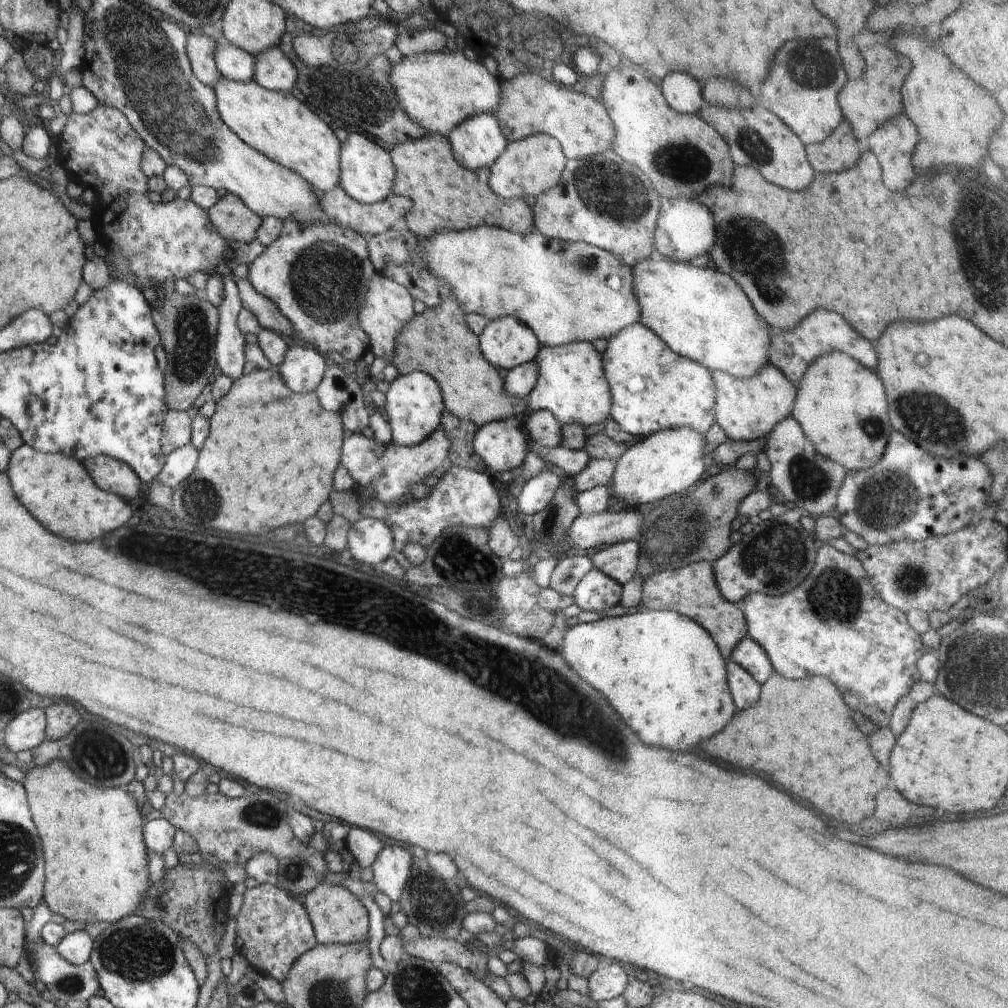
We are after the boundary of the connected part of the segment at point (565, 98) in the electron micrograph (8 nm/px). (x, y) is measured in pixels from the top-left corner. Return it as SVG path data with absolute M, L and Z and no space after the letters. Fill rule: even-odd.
M526 71L502 82L499 105L496 105L493 115L504 138L514 142L536 132L546 132L562 144L566 158L586 158L608 150L615 137L615 128L602 102L544 78Z

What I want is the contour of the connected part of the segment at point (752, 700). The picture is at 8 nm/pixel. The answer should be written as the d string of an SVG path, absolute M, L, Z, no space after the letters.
M728 660L726 668L730 694L737 710L746 710L752 704L756 704L758 696L762 692L760 690L761 684L756 682L756 679L752 678L747 670L744 670L742 666L734 661Z

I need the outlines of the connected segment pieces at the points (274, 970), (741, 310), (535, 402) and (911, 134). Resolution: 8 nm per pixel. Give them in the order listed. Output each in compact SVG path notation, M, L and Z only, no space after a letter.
M270 883L246 890L236 928L240 940L238 952L257 972L272 976L279 983L285 980L294 961L318 944L305 906L283 888Z
M648 257L648 260L638 262L636 266L632 267L632 288L634 294L636 294L638 306L640 306L640 322L642 322L644 326L648 326L654 334L658 334L676 354L686 356L686 358L690 358L690 360L694 360L694 362L698 362L698 364L704 364L708 370L722 370L722 372L728 372L728 374L732 374L732 376L752 376L760 367L768 364L770 334L768 330L766 330L767 325L763 325L762 322L758 320L760 316L756 316L756 312L754 312L750 300L746 298L746 294L742 292L742 288L740 288L732 278L728 278L728 274L722 274L720 270L712 266L699 268L690 265L690 263L681 263L670 259L666 260L666 258L660 258L660 260L658 260L658 258Z
M572 342L560 346L543 346L535 361L538 380L527 396L526 404L533 411L549 410L561 425L580 423L583 428L606 420L611 413L612 397L605 379L600 353L591 342Z
M898 113L881 124L869 136L869 148L876 155L880 166L882 166L882 182L890 190L902 190L914 180L914 166L911 163L912 153L918 144L919 134L916 125L905 115Z

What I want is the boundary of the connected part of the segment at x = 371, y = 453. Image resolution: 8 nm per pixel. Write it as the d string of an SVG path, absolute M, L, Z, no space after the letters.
M438 427L428 438L414 446L402 446L394 442L380 444L375 438L365 437L362 433L351 433L343 440L341 463L355 480L358 489L372 484L372 498L388 506L409 501L412 498L410 486L422 482L438 468L449 456L449 448L450 441L442 427Z

